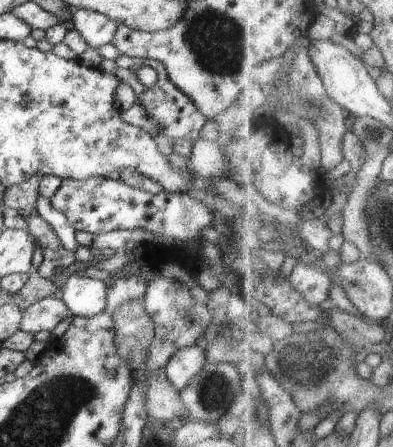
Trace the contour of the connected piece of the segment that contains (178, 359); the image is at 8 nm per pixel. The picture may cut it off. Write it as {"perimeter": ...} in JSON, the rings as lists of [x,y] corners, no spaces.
{"perimeter":[[[200,344],[184,347],[177,350],[165,364],[163,370],[178,392],[207,363],[208,360],[205,351],[205,348]]]}

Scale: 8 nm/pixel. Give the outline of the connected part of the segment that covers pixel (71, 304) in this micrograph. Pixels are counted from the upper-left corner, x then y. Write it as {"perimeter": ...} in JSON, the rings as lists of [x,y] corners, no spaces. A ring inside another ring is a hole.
{"perimeter":[[[72,273],[58,290],[72,316],[91,317],[106,307],[107,287],[103,280]]]}

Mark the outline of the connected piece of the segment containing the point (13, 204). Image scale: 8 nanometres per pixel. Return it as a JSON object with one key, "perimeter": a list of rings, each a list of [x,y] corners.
{"perimeter":[[[33,174],[22,182],[9,186],[3,194],[6,207],[17,210],[22,216],[36,214],[41,174]]]}

